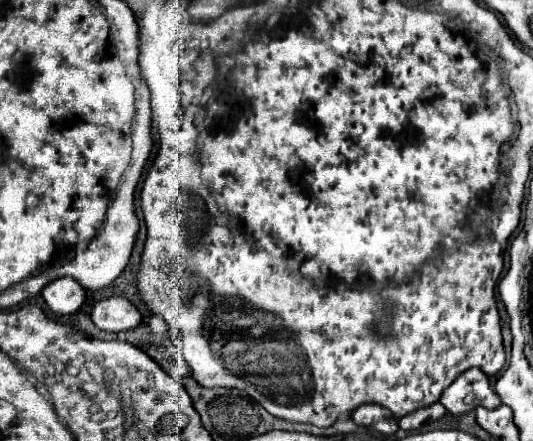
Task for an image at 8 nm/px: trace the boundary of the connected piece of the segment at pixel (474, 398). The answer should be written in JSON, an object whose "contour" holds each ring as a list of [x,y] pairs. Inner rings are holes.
{"contour":[[[470,368],[464,374],[460,374],[448,386],[448,390],[442,392],[440,404],[448,412],[458,416],[458,414],[470,412],[470,410],[474,410],[478,406],[484,406],[484,408],[492,410],[492,408],[500,406],[500,398],[490,388],[488,376],[478,368]]]}

